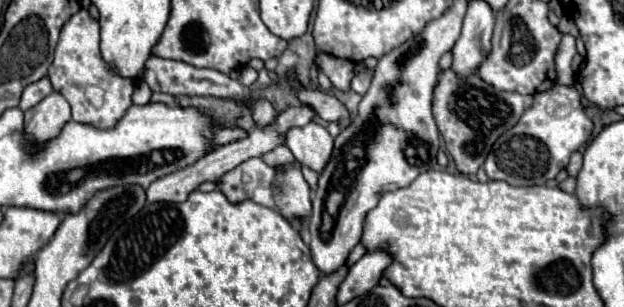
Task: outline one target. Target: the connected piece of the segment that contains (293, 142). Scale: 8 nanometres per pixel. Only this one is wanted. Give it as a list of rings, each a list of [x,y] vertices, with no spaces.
[[[310,122],[302,128],[292,128],[286,136],[286,146],[300,166],[308,166],[316,174],[320,174],[332,158],[334,138],[324,126]]]

